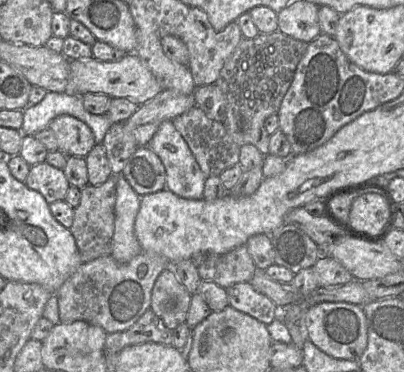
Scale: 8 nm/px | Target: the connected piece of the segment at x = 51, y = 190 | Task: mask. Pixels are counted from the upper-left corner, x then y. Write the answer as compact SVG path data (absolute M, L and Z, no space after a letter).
M47 162L31 166L24 183L30 189L39 192L48 204L64 200L71 186L64 171Z

